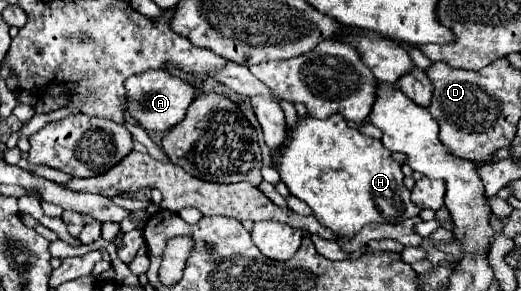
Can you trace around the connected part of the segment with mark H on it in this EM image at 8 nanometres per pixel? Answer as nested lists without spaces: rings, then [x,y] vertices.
[[[333,114],[327,120],[315,120],[311,116],[299,118],[297,128],[291,132],[291,140],[285,142],[285,152],[279,158],[279,174],[289,192],[309,204],[315,218],[329,228],[339,240],[353,240],[363,226],[369,224],[397,224],[403,218],[419,216],[421,210],[411,200],[411,192],[403,184],[401,164],[391,158],[391,152],[375,138],[363,136],[357,128],[351,128],[341,114]]]

